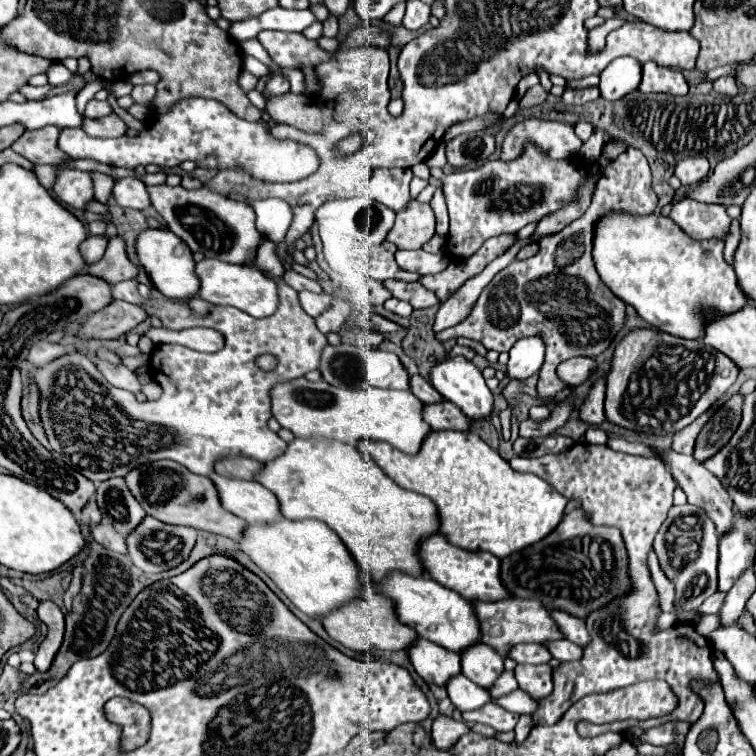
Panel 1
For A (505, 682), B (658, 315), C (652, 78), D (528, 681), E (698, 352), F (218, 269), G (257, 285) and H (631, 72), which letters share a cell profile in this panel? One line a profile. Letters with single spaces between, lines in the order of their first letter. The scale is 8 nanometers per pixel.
A
B
C
D
E
F G
H

